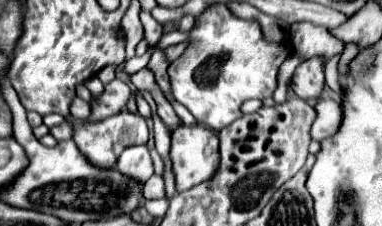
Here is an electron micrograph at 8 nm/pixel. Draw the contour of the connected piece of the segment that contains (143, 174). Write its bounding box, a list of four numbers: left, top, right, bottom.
[117,145,153,185]

